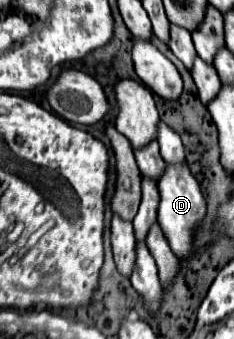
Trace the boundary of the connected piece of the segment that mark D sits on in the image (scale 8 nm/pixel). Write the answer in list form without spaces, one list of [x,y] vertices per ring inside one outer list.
[[[168,163],[158,179],[158,193],[160,193],[160,205],[158,205],[160,227],[164,229],[164,235],[168,237],[168,243],[172,245],[176,257],[188,257],[194,239],[192,227],[206,215],[206,201],[200,193],[200,185],[192,177],[186,163]]]

